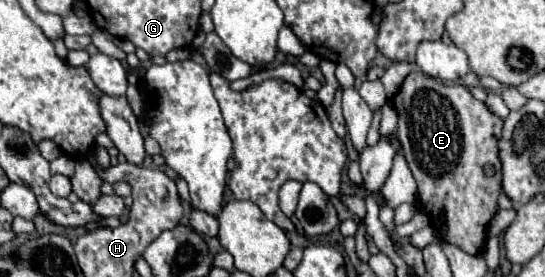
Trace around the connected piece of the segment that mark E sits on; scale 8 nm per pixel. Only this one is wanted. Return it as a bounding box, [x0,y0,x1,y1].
[392,72,504,256]

